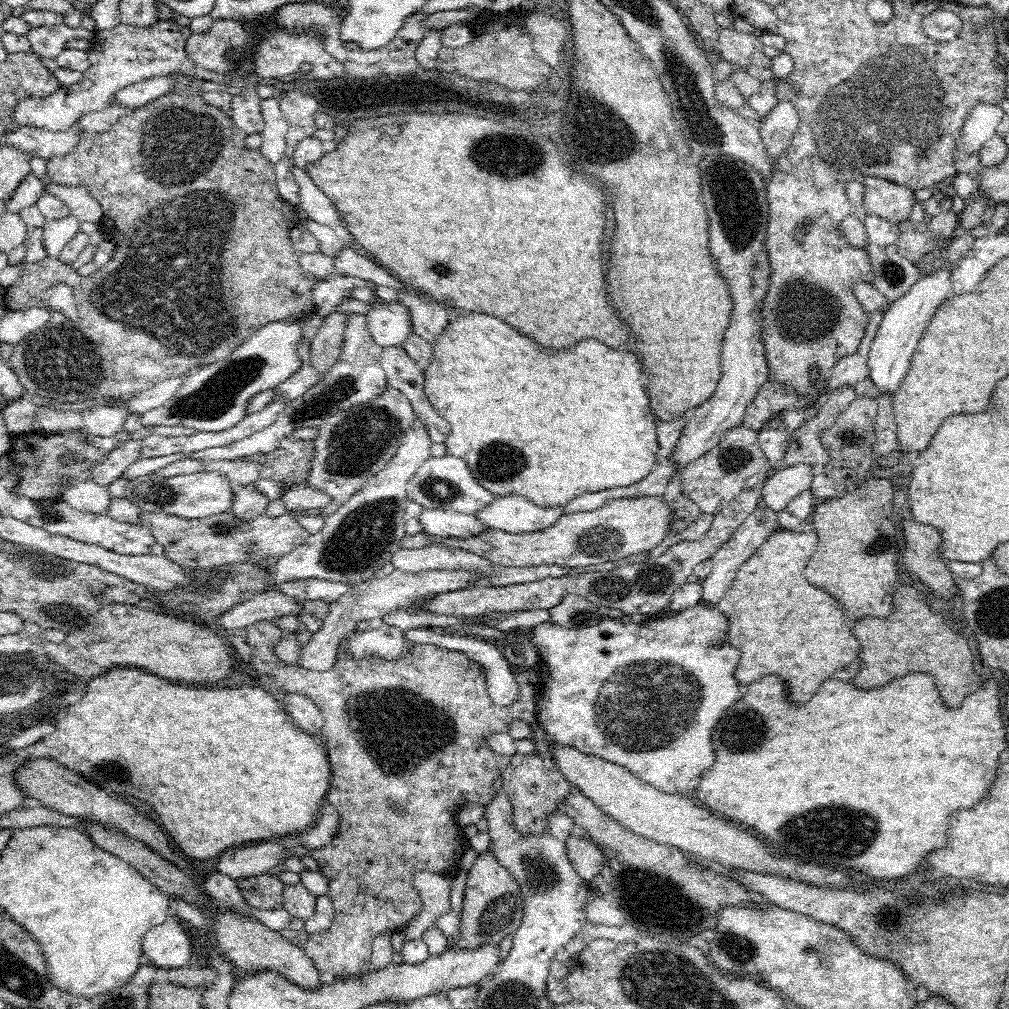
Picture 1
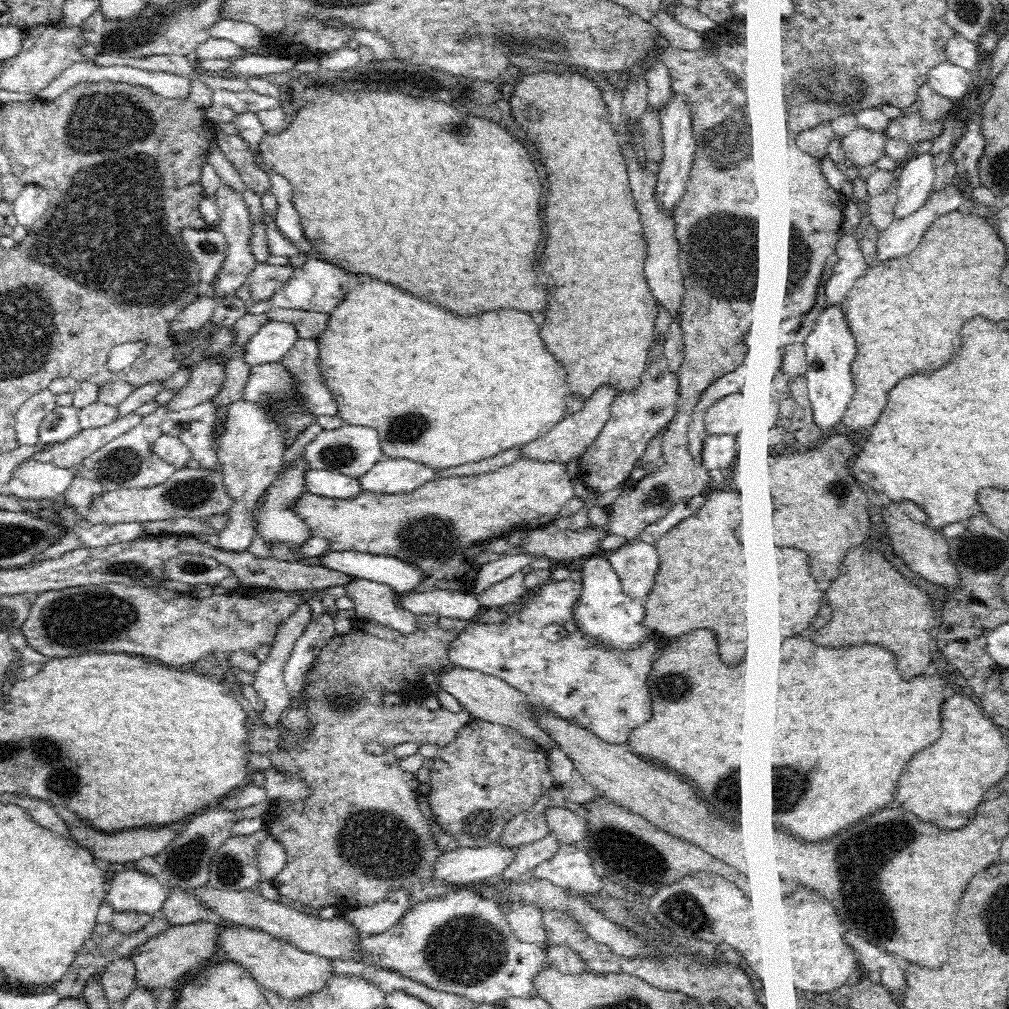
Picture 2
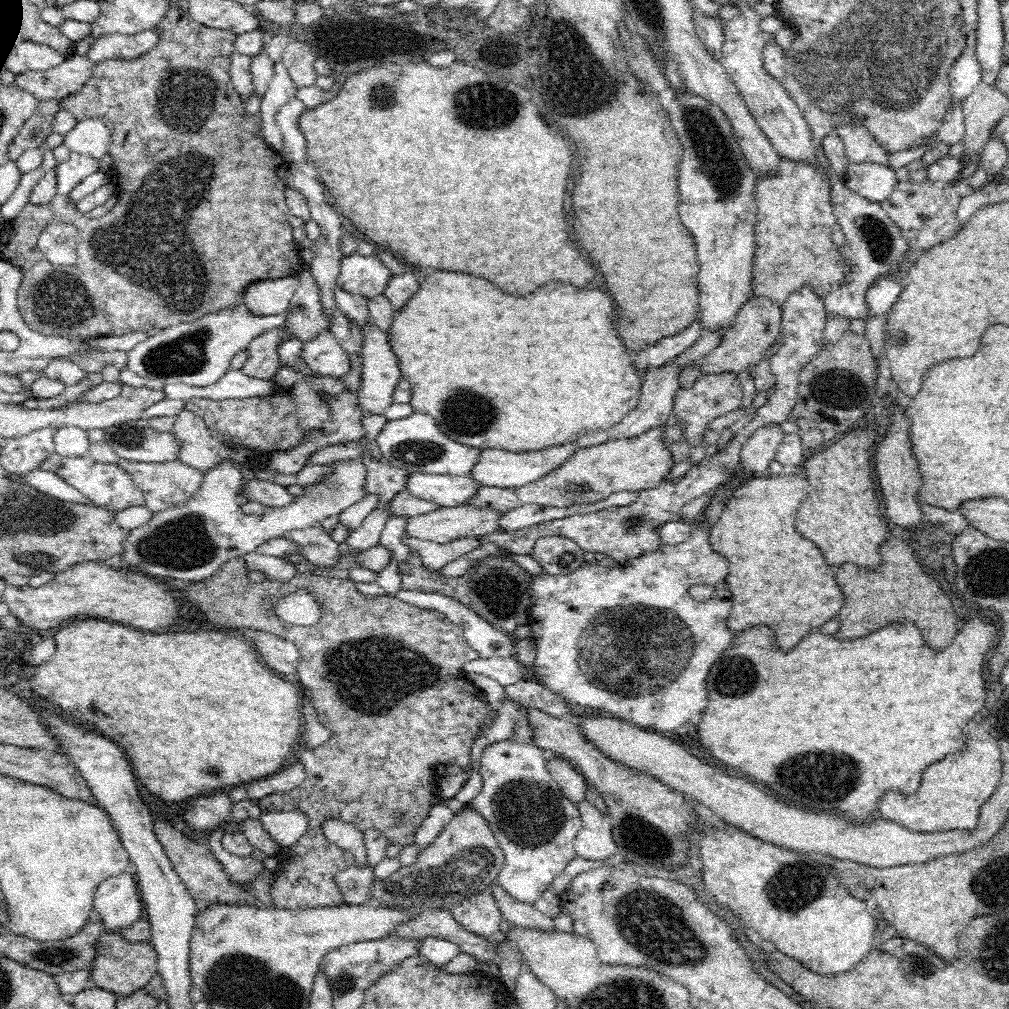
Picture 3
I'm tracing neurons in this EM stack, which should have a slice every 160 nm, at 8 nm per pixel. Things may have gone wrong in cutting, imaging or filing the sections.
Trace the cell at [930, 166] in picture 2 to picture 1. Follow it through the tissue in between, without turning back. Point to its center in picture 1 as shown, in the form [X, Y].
[902, 326]

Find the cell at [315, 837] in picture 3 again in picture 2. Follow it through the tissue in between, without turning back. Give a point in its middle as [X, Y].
[358, 835]

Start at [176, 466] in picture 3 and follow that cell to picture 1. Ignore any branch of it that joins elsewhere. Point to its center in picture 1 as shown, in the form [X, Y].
[217, 540]

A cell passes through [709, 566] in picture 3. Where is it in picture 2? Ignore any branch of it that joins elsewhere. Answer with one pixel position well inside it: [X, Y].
[606, 690]

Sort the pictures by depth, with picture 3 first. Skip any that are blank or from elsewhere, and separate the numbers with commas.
3, 1, 2

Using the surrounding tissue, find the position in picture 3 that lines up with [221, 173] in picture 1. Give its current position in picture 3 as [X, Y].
[222, 124]

